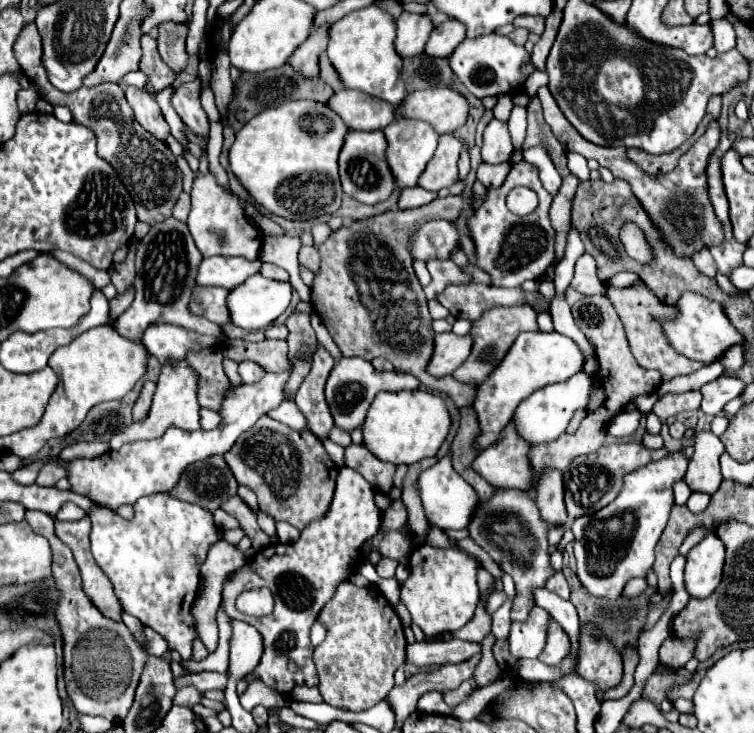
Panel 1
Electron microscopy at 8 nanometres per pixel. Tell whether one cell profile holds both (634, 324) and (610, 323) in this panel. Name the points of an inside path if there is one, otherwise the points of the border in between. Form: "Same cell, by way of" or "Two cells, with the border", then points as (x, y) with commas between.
Two cells, with the border (607, 296), (610, 298), (614, 309), (616, 309), (624, 324), (626, 337), (636, 361), (644, 369), (660, 372), (663, 382)

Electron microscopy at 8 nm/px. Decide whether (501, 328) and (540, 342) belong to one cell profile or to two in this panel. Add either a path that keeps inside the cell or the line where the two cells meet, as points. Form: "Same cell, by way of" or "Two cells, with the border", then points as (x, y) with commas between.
Two cells, with the border (477, 386), (487, 381), (488, 377), (491, 377), (491, 374), (504, 360), (504, 357), (512, 348), (520, 333), (539, 330)

